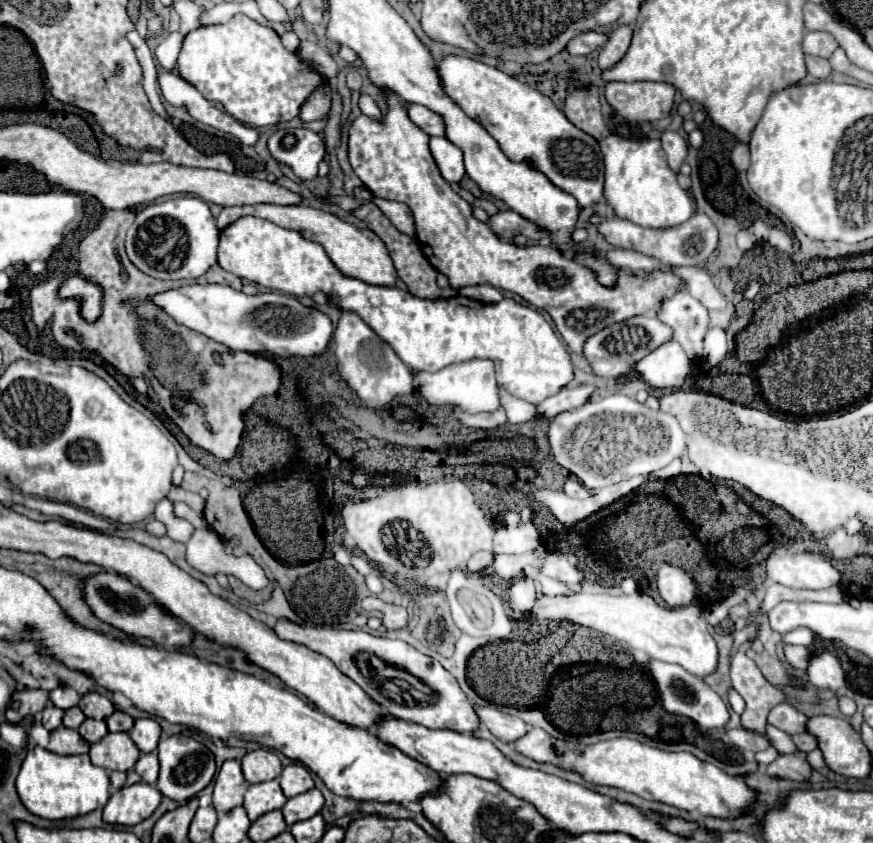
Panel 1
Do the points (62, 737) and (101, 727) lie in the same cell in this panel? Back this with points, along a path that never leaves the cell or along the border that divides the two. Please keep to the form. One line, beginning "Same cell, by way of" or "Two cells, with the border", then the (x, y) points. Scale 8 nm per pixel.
Two cells, with the border (78, 730), (79, 734), (81, 734), (81, 736), (85, 738), (85, 740), (87, 740), (87, 742), (89, 742), (90, 745)

